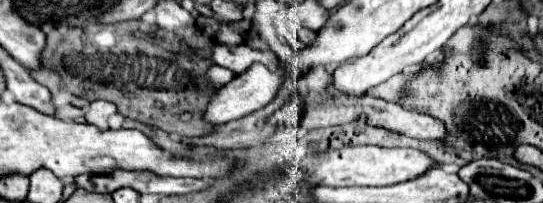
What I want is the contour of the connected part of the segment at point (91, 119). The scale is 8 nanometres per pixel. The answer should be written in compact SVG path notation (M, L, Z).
M96 99L86 107L86 121L100 127L100 129L108 129L106 121L118 113L118 107L106 99Z

